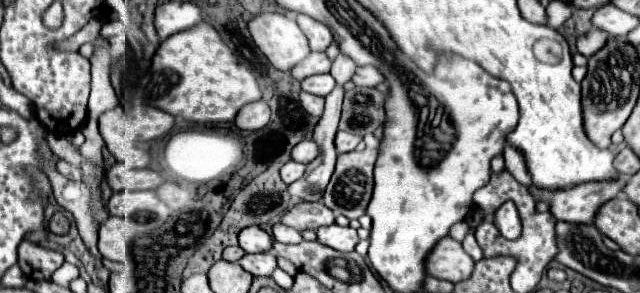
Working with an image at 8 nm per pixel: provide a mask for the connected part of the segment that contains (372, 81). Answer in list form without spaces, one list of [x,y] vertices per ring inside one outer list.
[[[362,66],[356,70],[356,74],[352,76],[352,82],[356,86],[376,86],[380,82],[384,82],[384,76],[374,68],[374,66]]]

